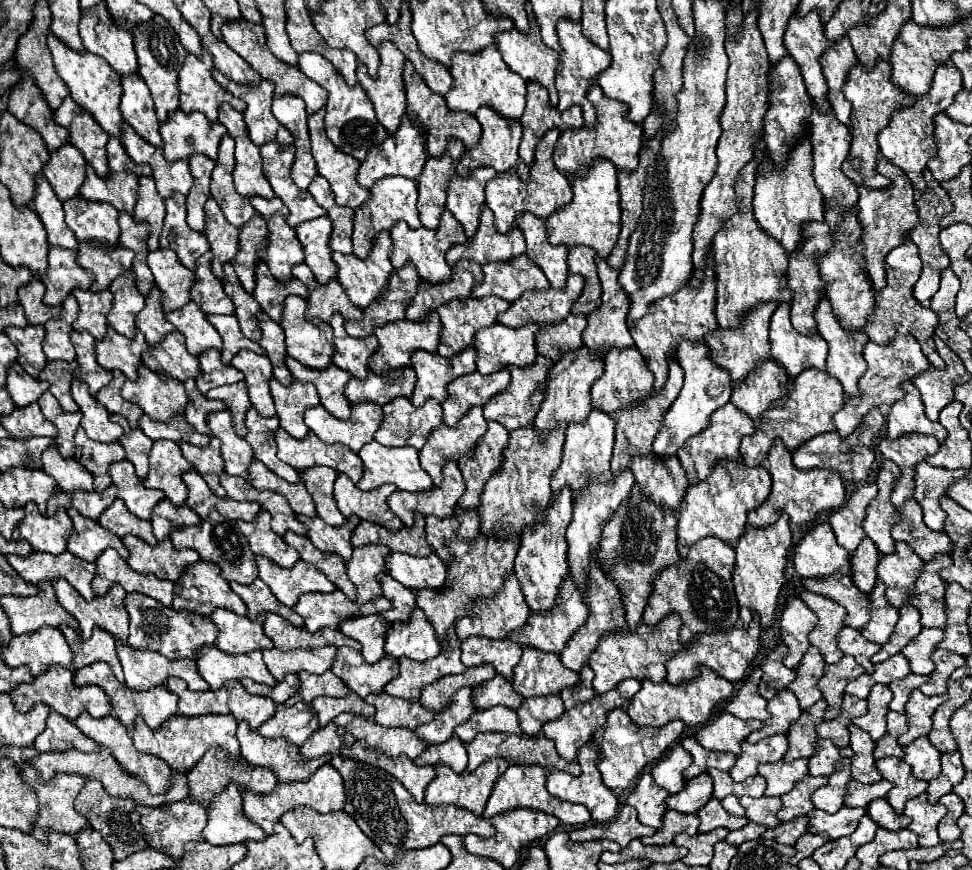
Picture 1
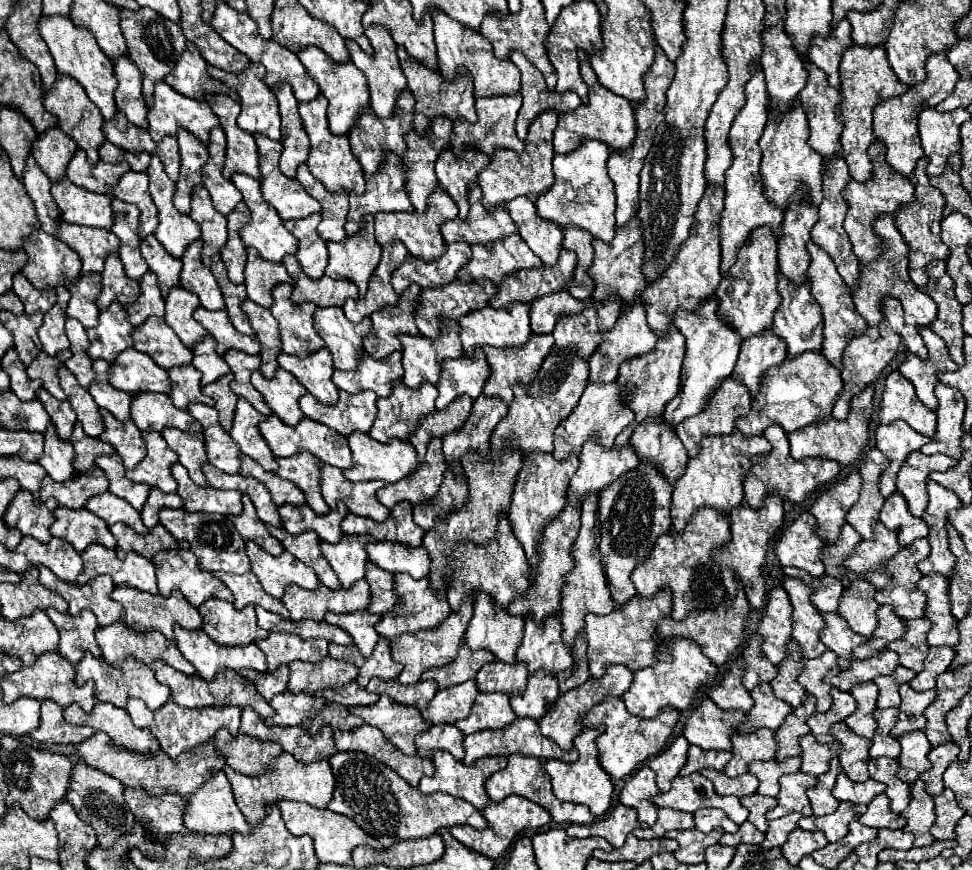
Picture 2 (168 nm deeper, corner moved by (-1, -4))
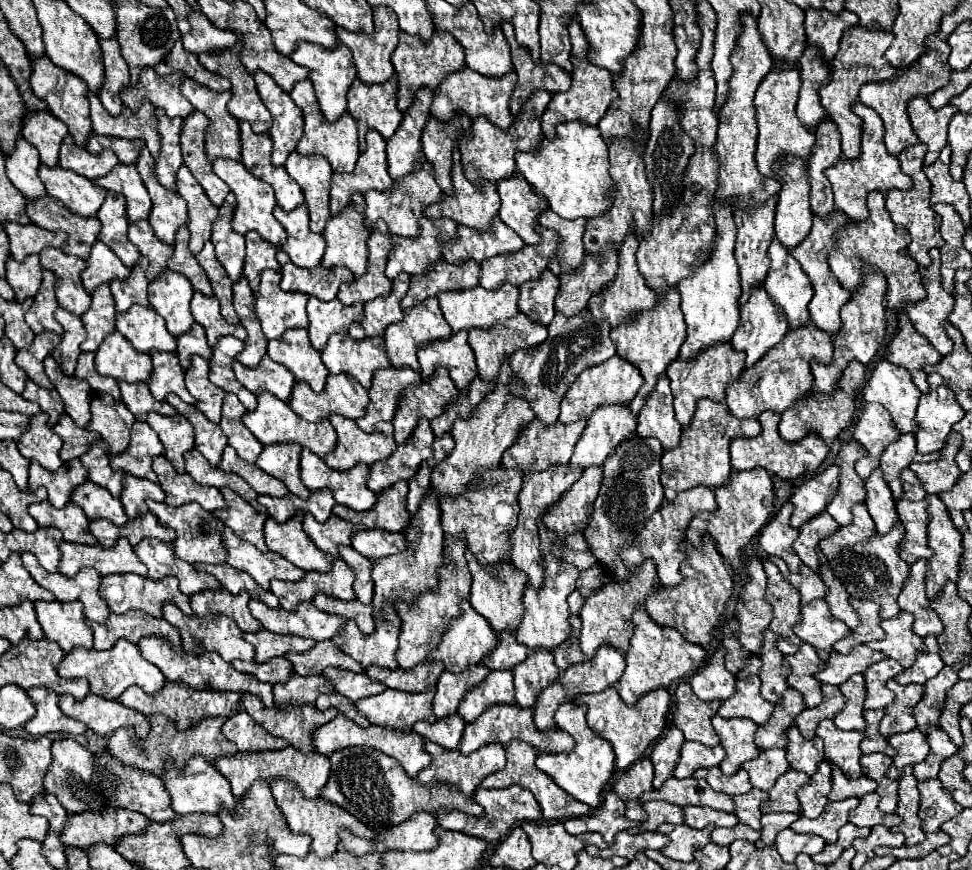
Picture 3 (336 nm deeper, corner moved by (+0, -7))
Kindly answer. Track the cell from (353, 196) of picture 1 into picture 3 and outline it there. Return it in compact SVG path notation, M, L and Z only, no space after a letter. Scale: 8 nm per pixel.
M308 78L294 84L294 88L290 90L290 98L296 102L296 106L304 114L304 134L298 140L296 150L300 154L320 154L320 156L324 156L330 162L332 170L338 170L338 172L354 170L356 158L360 154L360 150L358 150L358 130L356 130L354 118L350 118L350 114L344 112L342 118L338 118L336 122L328 122L318 108L318 100L314 96L314 88L312 88L312 82Z

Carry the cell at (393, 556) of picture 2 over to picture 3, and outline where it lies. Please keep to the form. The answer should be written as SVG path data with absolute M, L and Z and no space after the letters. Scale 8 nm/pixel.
M360 530L352 536L352 548L358 550L362 556L374 560L374 558L402 552L406 548L406 540L402 532Z

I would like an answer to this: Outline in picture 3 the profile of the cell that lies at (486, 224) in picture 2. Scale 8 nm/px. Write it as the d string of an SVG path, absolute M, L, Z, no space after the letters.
M454 146L452 160L454 160L454 164L452 164L452 186L454 186L454 194L444 194L440 202L434 202L434 204L426 206L424 214L428 218L444 218L444 216L448 216L448 218L452 218L458 224L464 224L464 226L470 226L470 228L476 228L476 230L488 230L490 222L498 214L498 206L500 206L496 184L488 182L484 178L478 180L478 182L470 182L464 176L464 166L462 166L462 160L460 160L458 146Z

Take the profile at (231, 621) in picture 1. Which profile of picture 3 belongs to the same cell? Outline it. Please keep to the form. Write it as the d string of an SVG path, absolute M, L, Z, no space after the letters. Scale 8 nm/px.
M220 588L220 590L204 590L198 594L192 594L190 606L194 614L198 614L200 618L210 614L226 614L236 620L242 632L256 632L262 628L262 624L250 614L248 600L250 600L248 592L240 592L234 596L228 590Z

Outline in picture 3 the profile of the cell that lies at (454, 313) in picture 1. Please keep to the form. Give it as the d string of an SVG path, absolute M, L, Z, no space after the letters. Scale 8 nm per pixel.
M446 260L434 262L424 274L410 276L410 288L400 306L410 308L444 290L466 290L478 286L478 262L466 260L464 264L450 264Z

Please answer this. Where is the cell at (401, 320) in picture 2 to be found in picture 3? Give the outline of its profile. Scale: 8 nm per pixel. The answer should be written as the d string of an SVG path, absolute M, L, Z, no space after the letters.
M398 274L392 280L392 292L388 296L380 296L380 298L374 298L372 302L366 302L364 318L360 322L350 324L348 334L352 338L364 338L364 336L372 336L372 334L384 336L386 326L400 322L404 316L404 312L400 308L400 300L404 298L404 294L408 290L408 282L410 282L408 274Z

